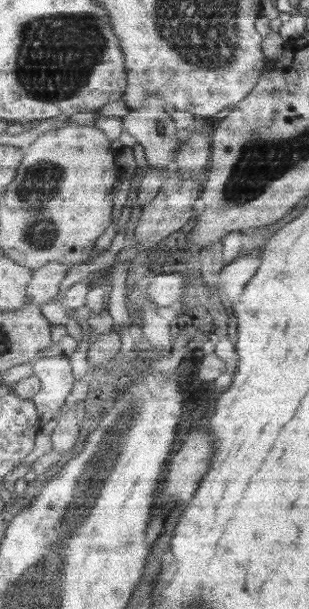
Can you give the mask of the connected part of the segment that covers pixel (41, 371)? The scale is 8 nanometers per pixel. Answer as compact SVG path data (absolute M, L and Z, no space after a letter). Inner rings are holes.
M66 356L39 358L34 366L34 374L42 378L42 390L34 398L41 415L42 425L57 418L67 398L75 390L73 364Z

